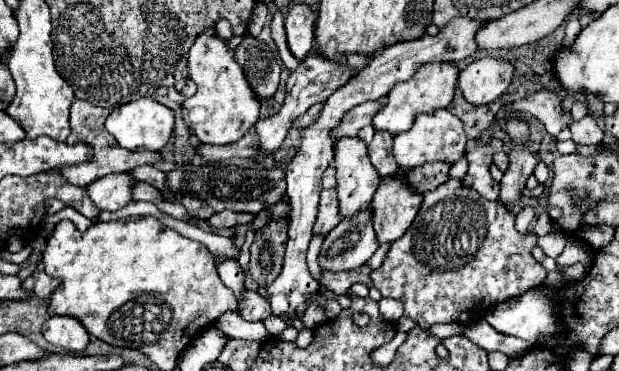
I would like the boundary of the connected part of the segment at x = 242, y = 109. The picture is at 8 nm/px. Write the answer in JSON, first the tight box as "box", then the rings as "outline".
{"box":[181,27,259,143],"outline":[[[215,27],[203,29],[203,33],[197,37],[189,51],[189,79],[193,79],[193,83],[197,85],[197,93],[185,99],[181,107],[185,123],[193,129],[201,143],[233,143],[241,139],[249,131],[249,127],[259,121],[259,99],[255,97],[255,91],[251,89],[243,67],[235,61],[233,51],[235,49],[229,49],[225,39],[215,35]]]}

